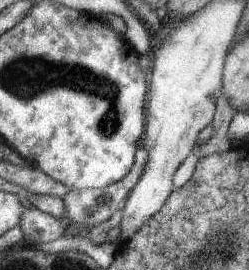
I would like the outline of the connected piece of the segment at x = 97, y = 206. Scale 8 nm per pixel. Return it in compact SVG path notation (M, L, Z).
M138 147L133 160L133 167L125 177L99 189L70 189L60 198L64 205L65 223L76 222L90 229L99 222L110 218L115 210L120 209L122 200L136 184L137 178L144 172L147 150Z

